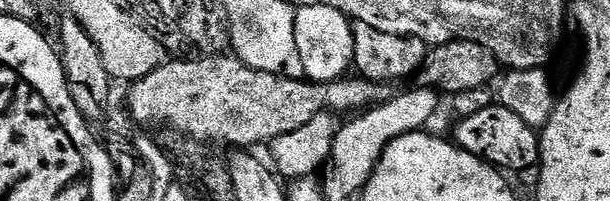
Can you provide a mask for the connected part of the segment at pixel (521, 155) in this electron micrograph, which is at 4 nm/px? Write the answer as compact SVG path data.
M494 104L485 110L474 112L470 116L459 119L455 123L456 135L454 141L466 152L481 155L486 162L501 171L528 170L537 165L540 160L540 135L526 120L521 120L510 108Z

